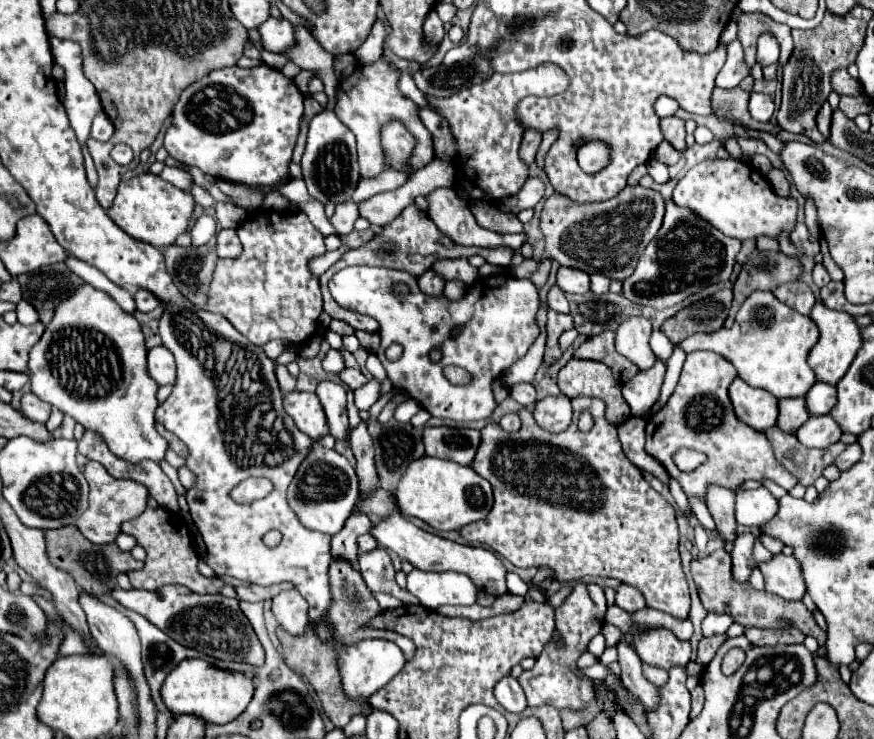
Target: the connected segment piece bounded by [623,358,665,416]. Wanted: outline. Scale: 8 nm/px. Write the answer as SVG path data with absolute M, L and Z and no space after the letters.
M657 358L649 370L641 370L633 380L623 384L623 398L631 406L633 416L651 410L651 406L659 398L663 376L665 376L665 364L661 358Z

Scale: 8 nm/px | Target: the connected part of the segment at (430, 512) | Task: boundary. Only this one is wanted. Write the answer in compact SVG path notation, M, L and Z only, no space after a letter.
M423 456L407 468L405 476L397 484L397 506L405 516L415 516L435 530L461 530L463 526L487 518L493 508L491 484L477 476L469 466L461 466L449 460Z

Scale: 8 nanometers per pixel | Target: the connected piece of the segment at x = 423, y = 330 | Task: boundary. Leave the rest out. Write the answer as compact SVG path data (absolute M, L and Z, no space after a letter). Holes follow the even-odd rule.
M349 266L341 272L337 272L329 280L329 292L335 298L335 302L347 310L367 314L375 318L381 326L381 346L377 350L377 358L385 366L393 386L401 386L411 398L419 400L425 410L431 412L431 416L437 418L449 418L449 420L483 420L489 418L497 402L493 400L491 394L491 382L499 378L519 356L523 356L531 344L539 336L539 326L537 326L537 310L539 310L539 294L537 288L533 286L531 280L519 280L507 274L499 274L493 278L479 278L473 286L467 288L465 296L459 302L449 302L445 296L433 298L427 296L419 290L417 280L401 270L391 270L391 268L371 268L371 266ZM399 282L409 286L409 294L397 296L393 292L393 286ZM459 328L459 334L453 336L453 330ZM387 344L401 344L403 346L403 356L397 362L387 360L385 350ZM431 348L439 348L443 358L439 362L431 362L429 352ZM445 366L459 366L465 368L471 374L471 384L465 386L453 386L445 376L443 368Z

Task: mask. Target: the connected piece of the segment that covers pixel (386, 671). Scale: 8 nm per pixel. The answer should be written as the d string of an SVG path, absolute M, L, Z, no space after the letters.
M361 640L357 644L339 648L337 652L339 652L339 672L343 678L343 686L351 698L357 698L357 694L371 696L405 666L403 652L395 642L389 640Z

